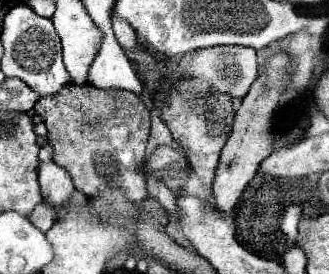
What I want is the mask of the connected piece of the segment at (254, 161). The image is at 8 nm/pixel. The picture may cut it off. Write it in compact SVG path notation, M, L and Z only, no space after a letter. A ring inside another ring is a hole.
M277 51L275 55L271 55L269 61L265 63L265 67L261 67L257 81L251 85L249 93L245 95L241 109L237 111L233 131L221 151L219 167L215 169L215 179L213 179L213 187L211 187L215 205L219 211L223 211L223 215L233 213L233 207L237 205L243 189L255 177L259 163L273 151L271 115L283 93L283 81L285 81L285 73L287 73L289 65L291 65L291 59L289 59L287 51Z

